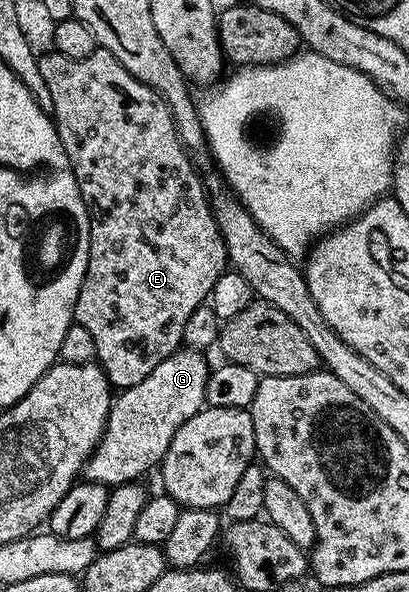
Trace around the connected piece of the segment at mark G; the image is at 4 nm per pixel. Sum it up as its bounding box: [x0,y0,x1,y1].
[83,349,210,489]

